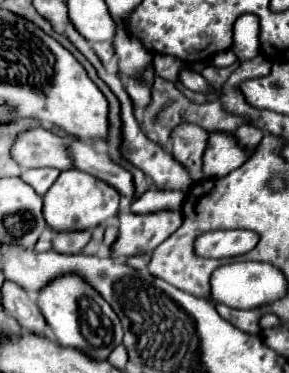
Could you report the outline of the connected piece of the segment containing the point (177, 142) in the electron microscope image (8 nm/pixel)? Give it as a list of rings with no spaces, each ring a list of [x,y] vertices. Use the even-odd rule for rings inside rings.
[[[180,124],[172,132],[172,156],[184,164],[194,182],[202,180],[202,156],[206,152],[208,132],[196,124]]]

